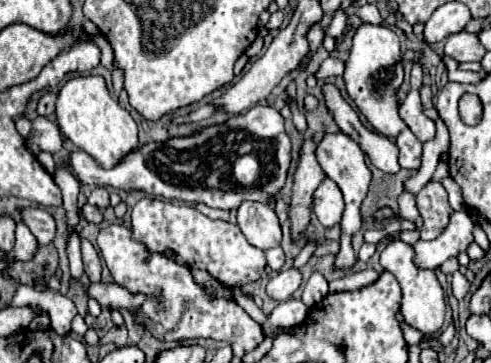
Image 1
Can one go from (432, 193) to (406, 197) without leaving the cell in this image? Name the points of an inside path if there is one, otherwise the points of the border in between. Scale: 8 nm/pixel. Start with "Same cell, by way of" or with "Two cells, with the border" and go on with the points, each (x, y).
Two cells, with the border (416, 194), (417, 208), (419, 209), (419, 212), (421, 213), (423, 219), (421, 231)

